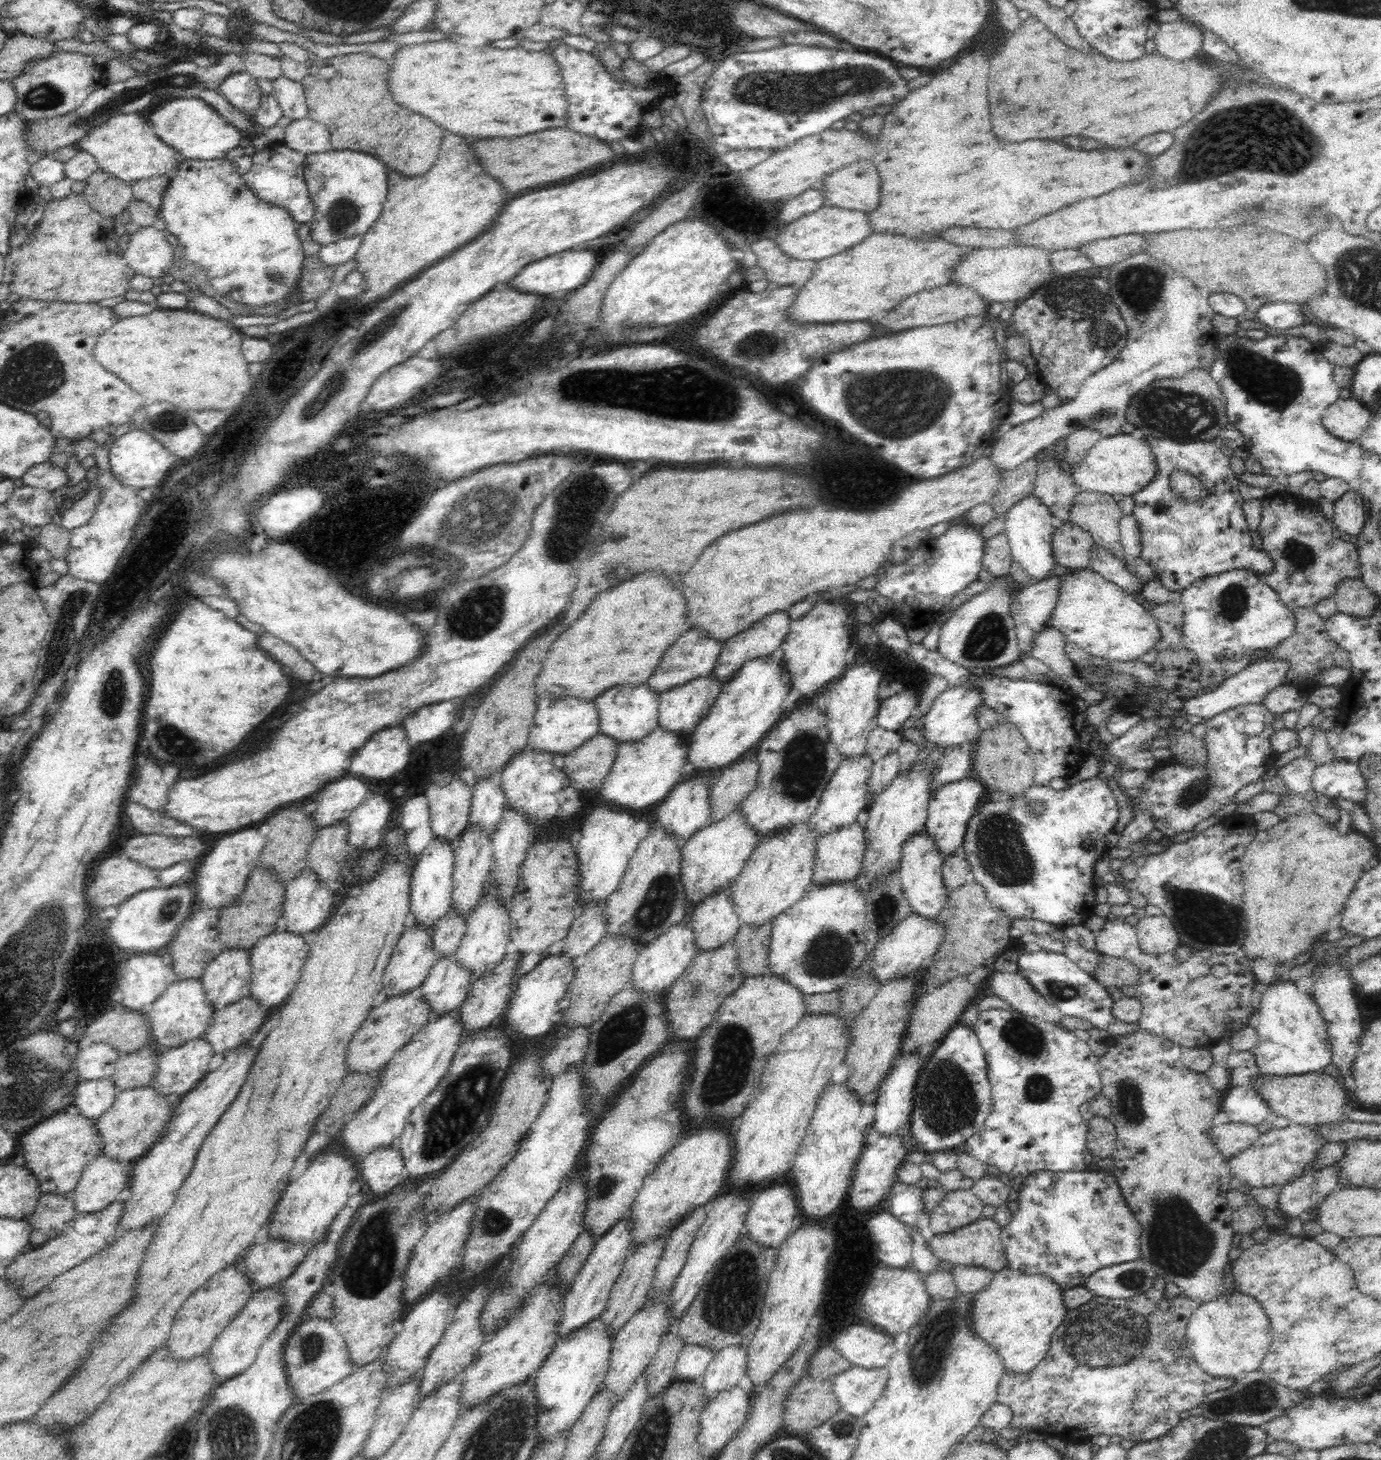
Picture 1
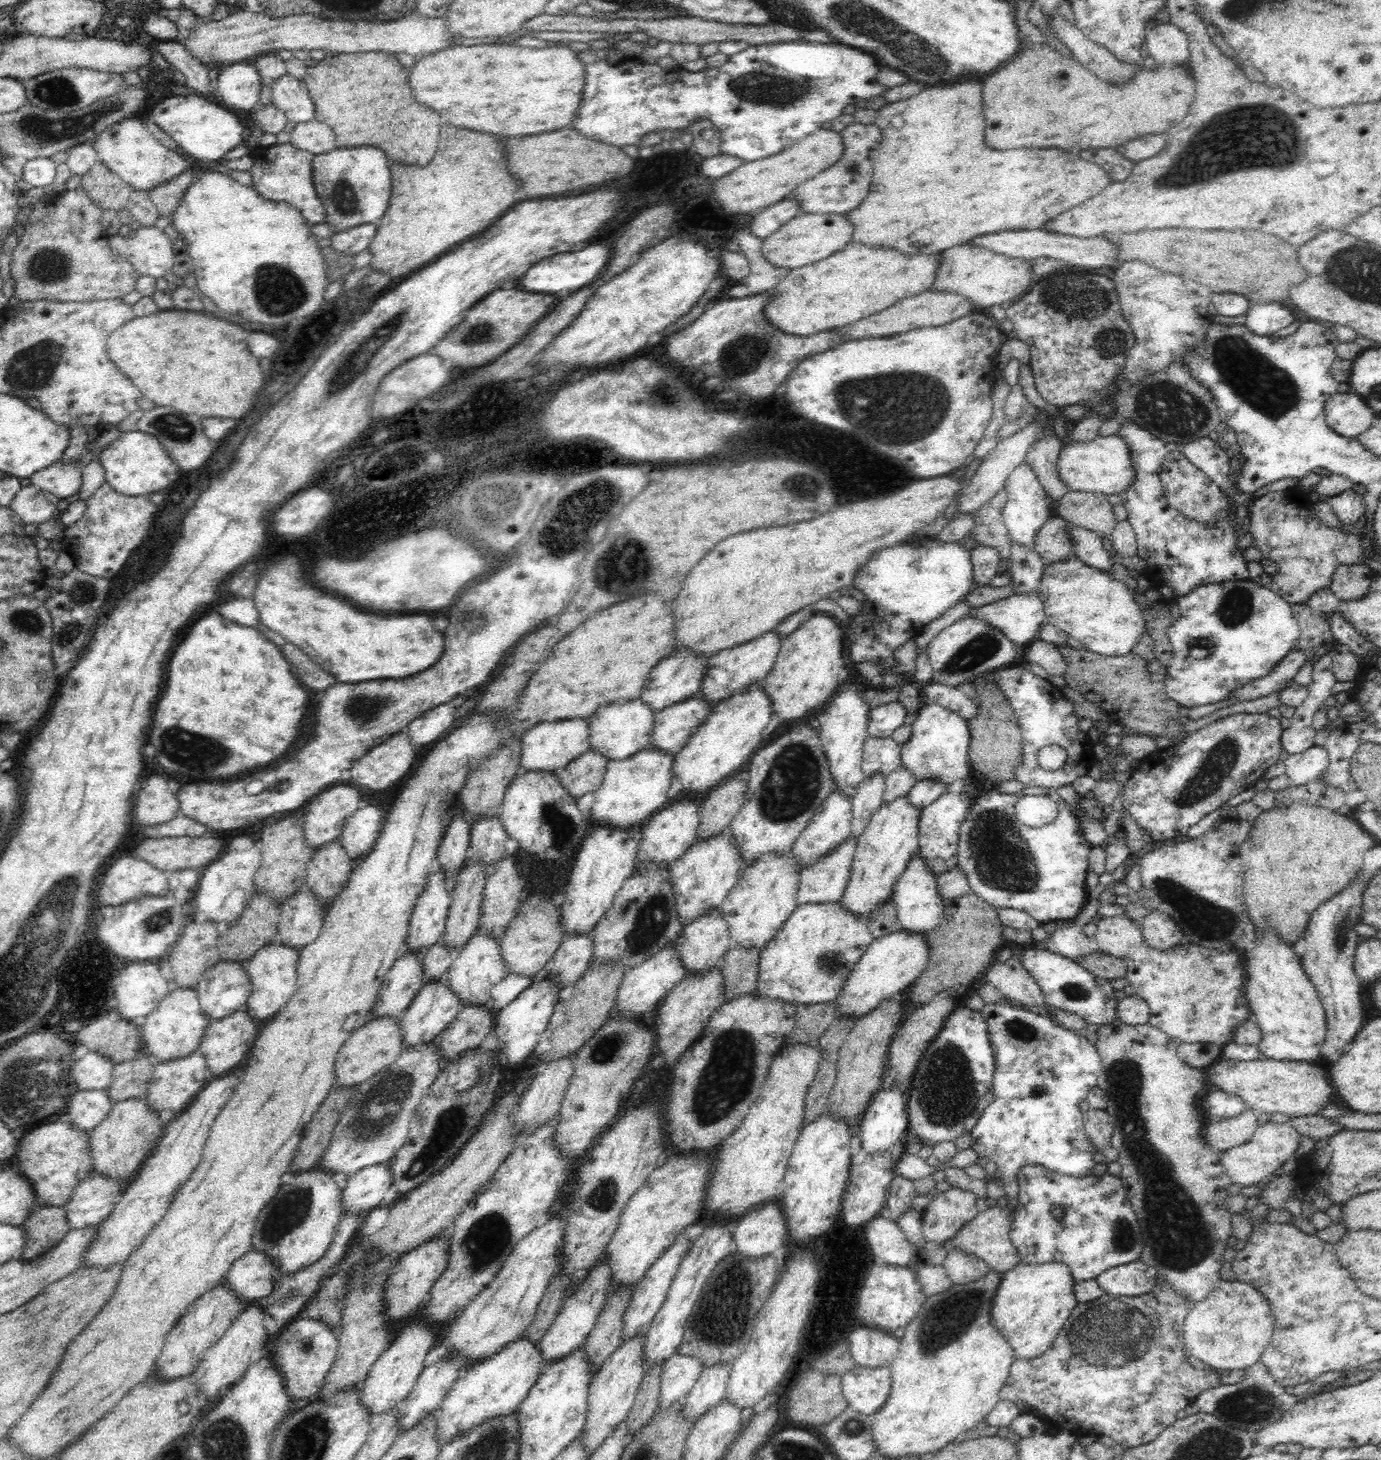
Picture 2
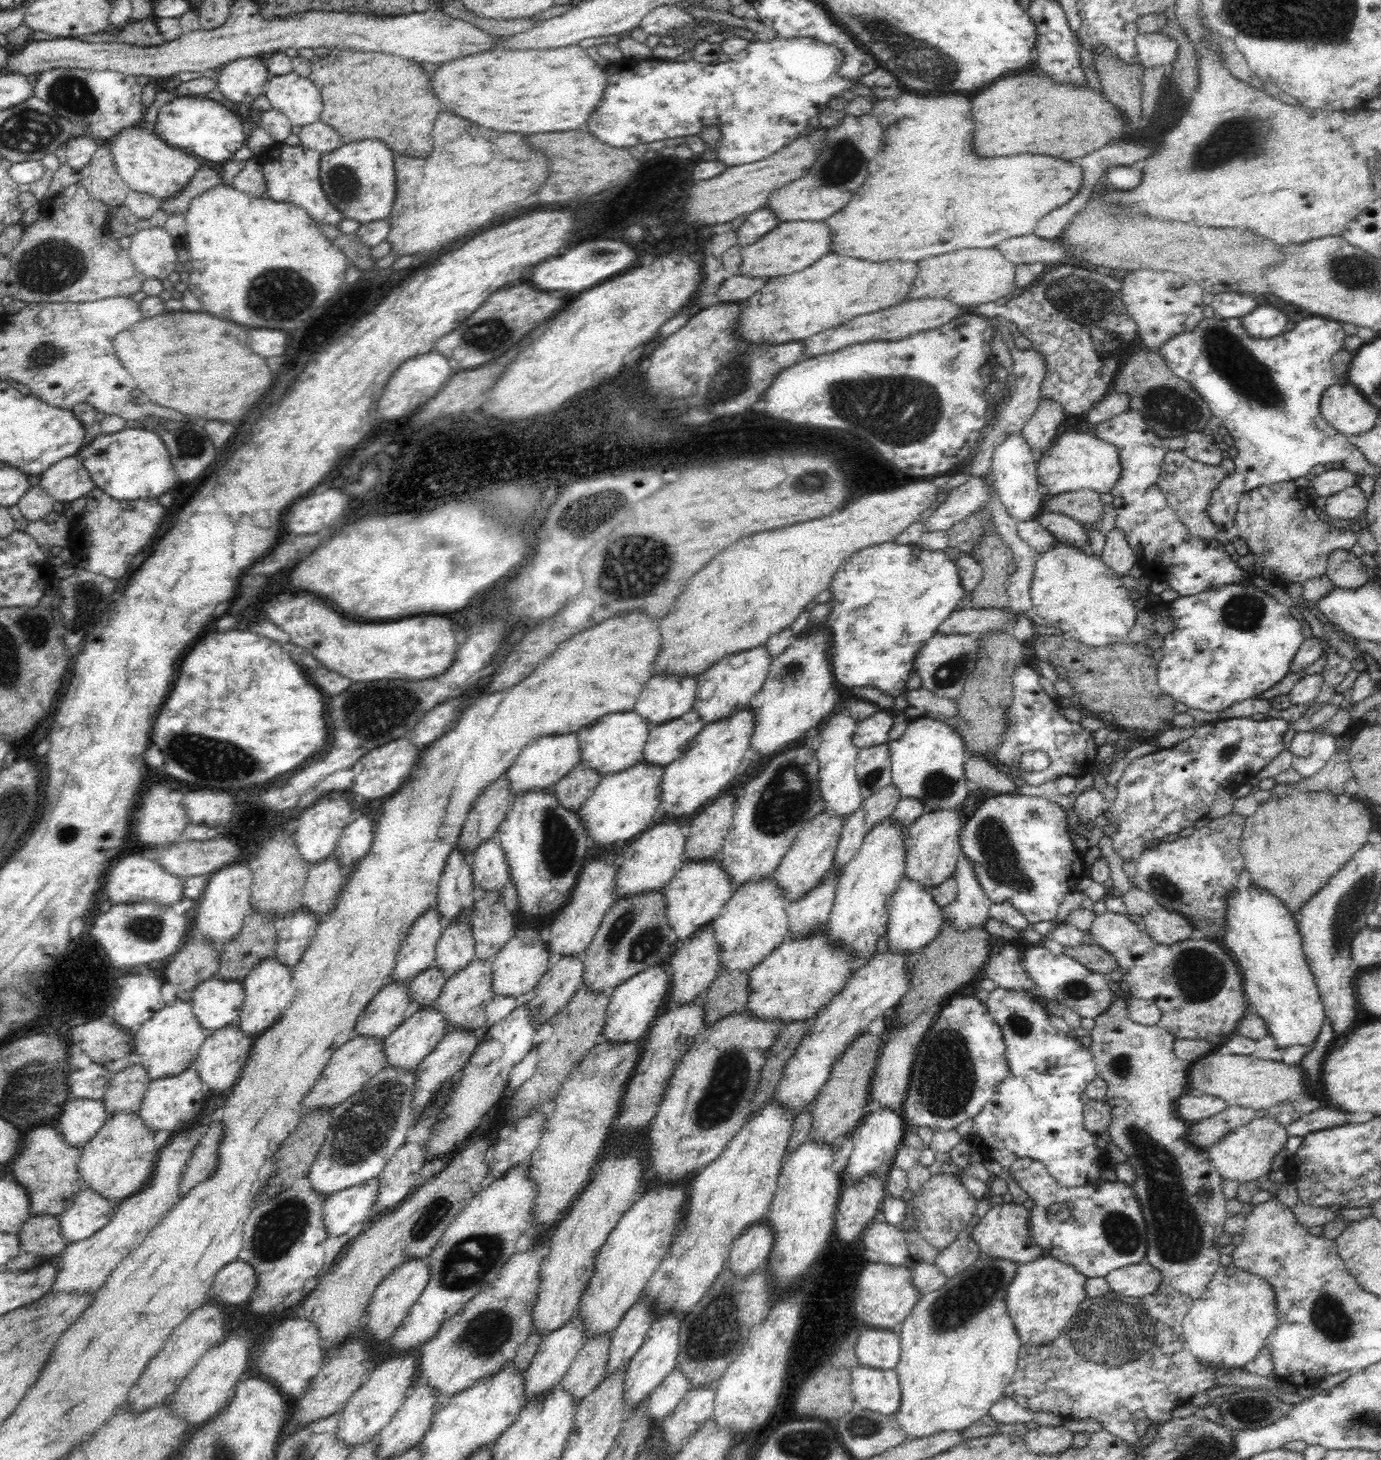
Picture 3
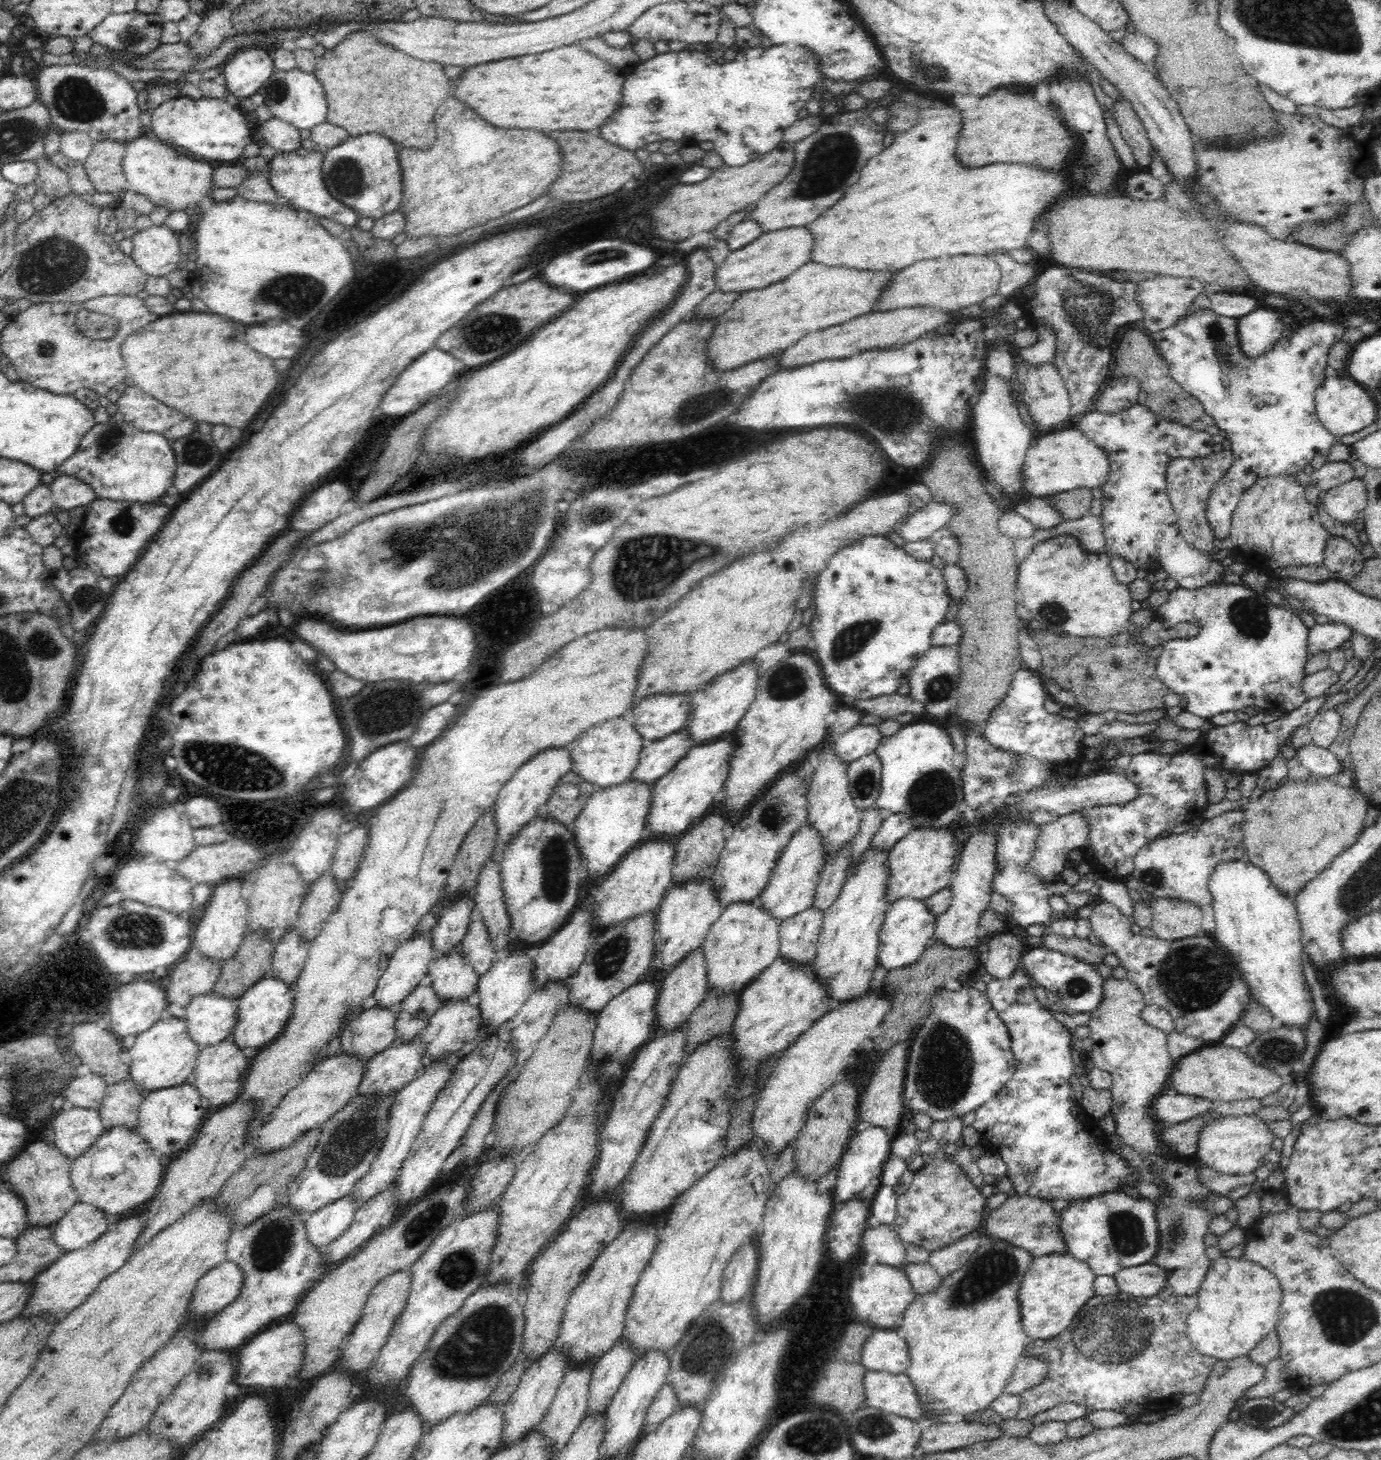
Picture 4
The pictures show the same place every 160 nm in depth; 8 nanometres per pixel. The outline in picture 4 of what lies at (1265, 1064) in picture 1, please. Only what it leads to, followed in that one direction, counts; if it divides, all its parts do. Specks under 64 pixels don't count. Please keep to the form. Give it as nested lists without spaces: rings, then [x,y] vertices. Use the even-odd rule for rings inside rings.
[[[1244,859],[1220,864],[1208,880],[1208,889],[1212,893],[1214,931],[1216,931],[1210,936],[1219,946],[1228,949],[1238,964],[1238,972],[1242,972],[1242,978],[1249,988],[1252,1000],[1267,1008],[1284,1026],[1296,1028],[1306,1026],[1314,1016],[1315,1007],[1310,986],[1302,971],[1304,968],[1301,961],[1303,952],[1301,924],[1294,899],[1284,896],[1264,871]]]

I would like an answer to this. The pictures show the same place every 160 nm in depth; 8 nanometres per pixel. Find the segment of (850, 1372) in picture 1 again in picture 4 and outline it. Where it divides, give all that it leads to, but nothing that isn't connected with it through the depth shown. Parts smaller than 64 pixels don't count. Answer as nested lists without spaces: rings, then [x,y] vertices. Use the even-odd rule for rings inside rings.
[[[867,1370],[864,1373],[864,1404],[901,1418],[926,1418],[916,1389],[906,1373],[890,1374]]]

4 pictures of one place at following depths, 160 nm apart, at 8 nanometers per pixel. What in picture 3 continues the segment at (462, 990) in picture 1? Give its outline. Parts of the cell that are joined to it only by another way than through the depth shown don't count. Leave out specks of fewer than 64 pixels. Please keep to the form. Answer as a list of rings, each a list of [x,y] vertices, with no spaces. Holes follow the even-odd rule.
[[[428,1005],[420,1007],[417,1011],[413,1010],[414,1013],[404,1019],[404,1022],[397,1026],[388,1038],[385,1038],[384,1051],[386,1051],[386,1066],[388,1067],[416,1072],[420,1061],[434,1050],[437,1042],[440,1042],[448,1031],[448,1023],[436,1007]]]

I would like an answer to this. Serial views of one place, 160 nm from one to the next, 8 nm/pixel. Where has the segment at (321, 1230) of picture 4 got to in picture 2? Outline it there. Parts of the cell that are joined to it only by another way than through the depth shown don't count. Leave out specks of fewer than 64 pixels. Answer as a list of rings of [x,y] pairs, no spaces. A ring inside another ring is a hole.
[[[387,1162],[362,1168],[351,1174],[342,1188],[342,1214],[365,1213],[384,1204],[384,1194],[392,1186],[392,1171]]]

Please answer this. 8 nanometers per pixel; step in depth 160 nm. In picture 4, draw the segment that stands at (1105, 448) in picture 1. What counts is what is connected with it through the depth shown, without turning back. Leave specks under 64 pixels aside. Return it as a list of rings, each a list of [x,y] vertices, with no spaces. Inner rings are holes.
[[[1059,427],[1028,448],[1022,470],[1022,487],[1027,496],[1044,498],[1074,489],[1101,488],[1110,476],[1108,458],[1107,452],[1086,437],[1080,429]]]

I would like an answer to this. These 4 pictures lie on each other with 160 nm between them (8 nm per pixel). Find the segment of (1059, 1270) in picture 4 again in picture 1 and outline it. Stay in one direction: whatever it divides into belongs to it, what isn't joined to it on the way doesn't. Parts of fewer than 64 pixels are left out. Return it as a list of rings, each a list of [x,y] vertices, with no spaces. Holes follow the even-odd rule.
[[[1004,1269],[995,1272],[991,1284],[972,1298],[969,1327],[976,1337],[980,1337],[984,1343],[998,1351],[1003,1360],[1005,1372],[1026,1374],[1034,1370],[1046,1357],[1056,1327],[1065,1320],[1066,1314],[1068,1314],[1068,1308],[1064,1305],[1064,1289],[1060,1289],[1054,1281],[1050,1281],[1044,1275],[1016,1274],[1012,1270]]]

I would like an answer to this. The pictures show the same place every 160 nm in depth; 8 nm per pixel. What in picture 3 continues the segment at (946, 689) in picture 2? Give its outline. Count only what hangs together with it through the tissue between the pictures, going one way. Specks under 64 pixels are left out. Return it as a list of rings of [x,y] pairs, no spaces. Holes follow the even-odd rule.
[[[924,687],[908,690],[906,692],[908,706],[914,706],[918,710],[924,710],[924,717],[937,718],[942,715],[948,718],[956,717],[958,714],[958,705],[956,699],[937,697]]]

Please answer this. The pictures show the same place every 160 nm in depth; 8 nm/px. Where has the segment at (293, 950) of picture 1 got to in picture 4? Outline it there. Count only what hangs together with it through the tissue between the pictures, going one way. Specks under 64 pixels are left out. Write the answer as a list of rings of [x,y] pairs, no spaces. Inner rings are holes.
[[[266,974],[265,977],[248,987],[248,990],[245,990],[237,1001],[237,1023],[232,1030],[232,1037],[240,1049],[252,1056],[272,1042],[285,1027],[293,1009],[294,995],[290,984]]]

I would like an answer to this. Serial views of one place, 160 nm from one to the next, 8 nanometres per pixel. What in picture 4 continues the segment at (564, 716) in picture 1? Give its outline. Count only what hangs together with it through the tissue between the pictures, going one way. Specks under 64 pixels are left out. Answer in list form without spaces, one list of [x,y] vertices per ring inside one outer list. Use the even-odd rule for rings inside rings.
[[[552,747],[540,751],[516,770],[500,790],[494,806],[498,828],[494,850],[499,846],[504,846],[504,851],[511,838],[540,814],[558,780],[570,771],[572,771],[572,757],[570,757],[570,751],[566,747]]]

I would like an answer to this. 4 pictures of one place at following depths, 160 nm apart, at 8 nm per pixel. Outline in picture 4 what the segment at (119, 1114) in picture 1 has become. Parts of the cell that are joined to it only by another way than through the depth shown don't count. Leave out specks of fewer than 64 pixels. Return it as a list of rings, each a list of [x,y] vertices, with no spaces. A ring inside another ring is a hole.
[[[118,1125],[106,1129],[94,1144],[73,1159],[69,1173],[78,1200],[100,1208],[110,1216],[122,1218],[138,1207],[148,1205],[157,1193],[165,1171],[163,1158],[154,1152],[136,1128]]]

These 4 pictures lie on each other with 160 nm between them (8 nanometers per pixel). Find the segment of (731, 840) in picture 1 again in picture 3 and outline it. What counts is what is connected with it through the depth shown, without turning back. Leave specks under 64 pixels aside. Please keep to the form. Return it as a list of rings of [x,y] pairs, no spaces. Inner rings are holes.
[[[706,860],[706,862],[690,862],[684,866],[663,886],[666,897],[666,917],[673,929],[673,938],[682,943],[692,938],[702,926],[713,922],[724,903],[732,896],[734,888],[732,879],[723,868],[721,860]]]

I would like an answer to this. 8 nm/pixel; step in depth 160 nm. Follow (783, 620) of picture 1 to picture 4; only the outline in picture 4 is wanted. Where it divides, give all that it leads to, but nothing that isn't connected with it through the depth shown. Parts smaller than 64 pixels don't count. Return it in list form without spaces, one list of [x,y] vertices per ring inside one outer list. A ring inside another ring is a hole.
[[[754,658],[741,662],[732,670],[716,675],[699,691],[690,693],[690,709],[686,729],[696,745],[709,743],[725,732],[732,733],[740,719],[748,712],[758,688],[758,669]]]

